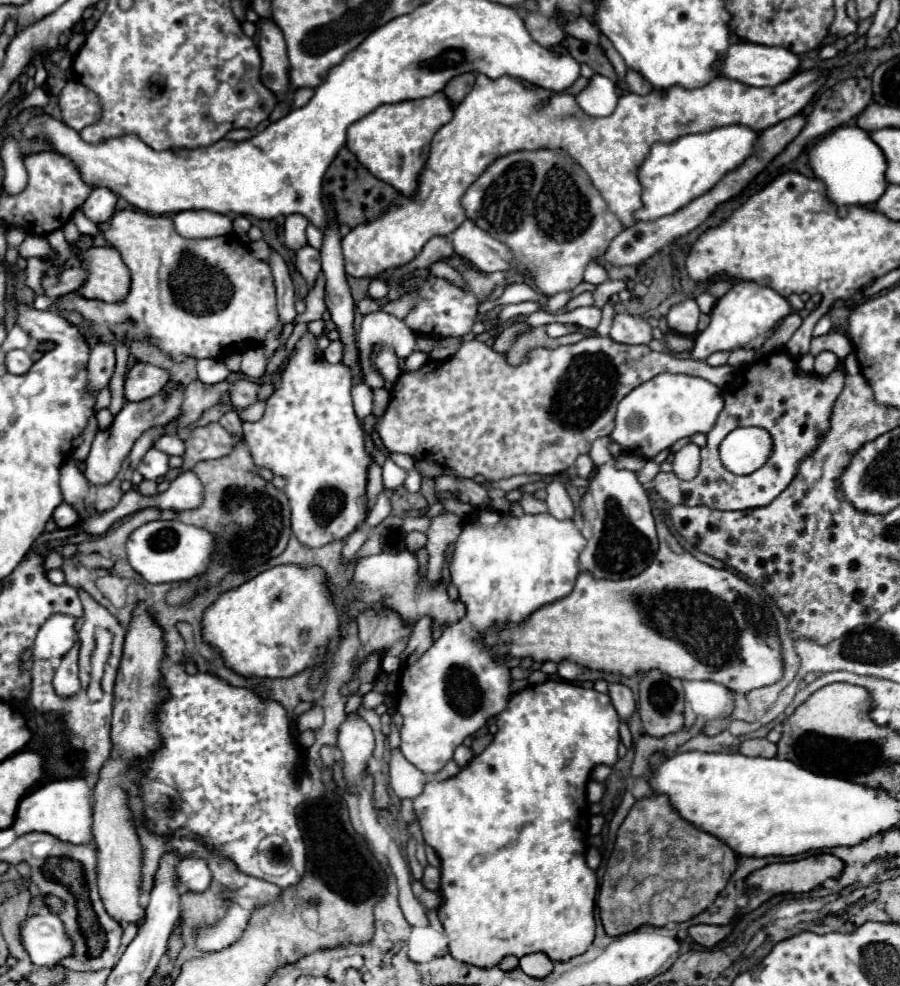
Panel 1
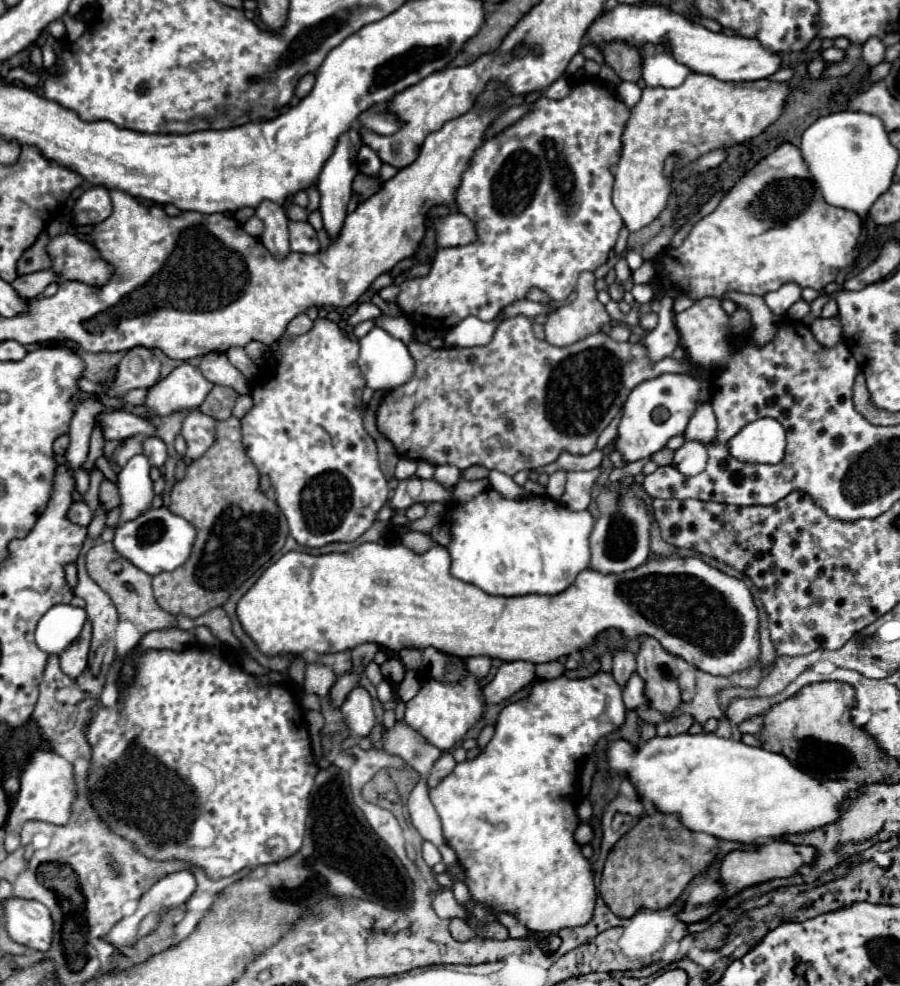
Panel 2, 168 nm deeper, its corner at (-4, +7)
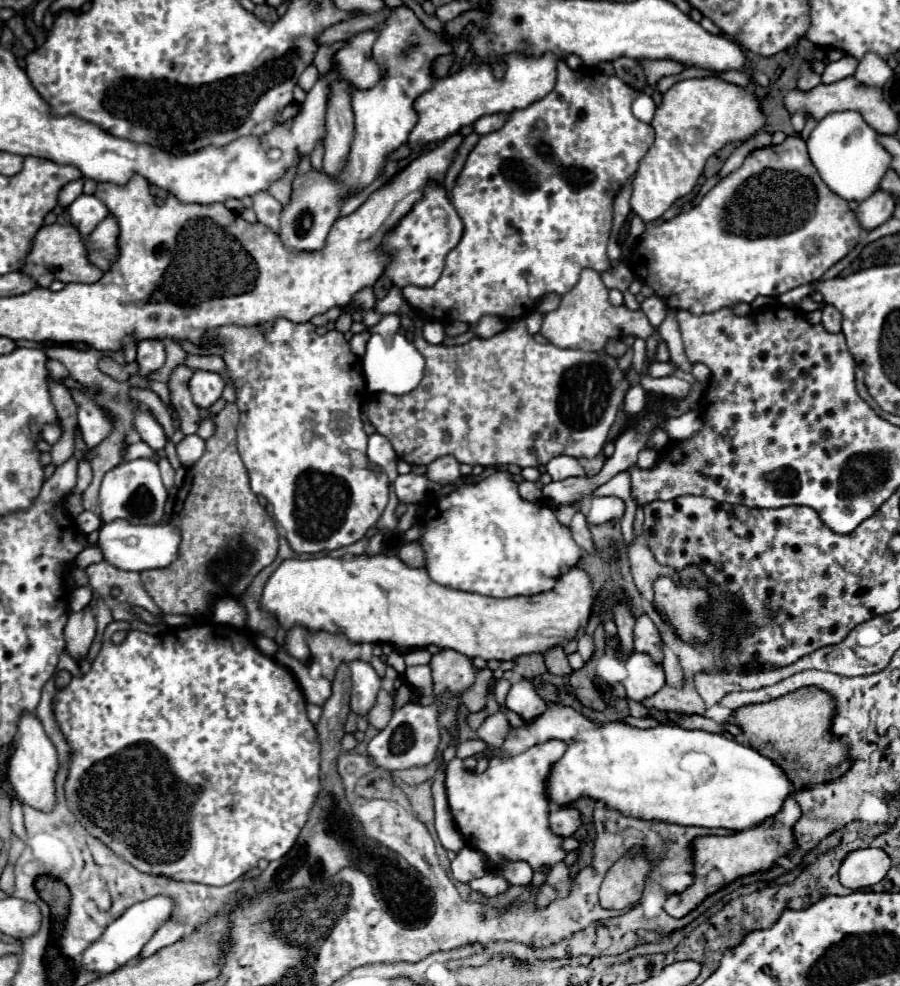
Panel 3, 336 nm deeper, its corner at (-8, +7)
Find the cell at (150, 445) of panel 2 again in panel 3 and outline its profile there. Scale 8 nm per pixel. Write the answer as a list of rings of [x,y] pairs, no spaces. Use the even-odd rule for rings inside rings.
[[[142,409],[142,411],[136,415],[134,427],[136,427],[136,431],[140,433],[142,441],[148,443],[154,451],[162,451],[162,449],[164,449],[164,445],[166,445],[164,429],[162,429],[160,423],[148,413],[148,409]]]

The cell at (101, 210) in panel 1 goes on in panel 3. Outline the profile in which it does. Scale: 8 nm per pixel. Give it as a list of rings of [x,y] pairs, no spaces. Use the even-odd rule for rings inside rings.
[[[80,195],[70,207],[70,221],[80,231],[82,237],[88,237],[104,217],[108,217],[108,207],[96,195]]]

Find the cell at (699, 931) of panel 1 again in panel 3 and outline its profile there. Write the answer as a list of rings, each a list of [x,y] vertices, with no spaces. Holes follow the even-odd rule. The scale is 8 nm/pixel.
[[[788,797],[782,811],[758,827],[738,831],[726,837],[698,837],[694,841],[694,885],[680,895],[678,893],[670,895],[664,903],[664,911],[672,917],[684,917],[690,911],[694,911],[708,895],[720,891],[724,885],[740,877],[772,869],[780,857],[796,849],[792,829],[798,819],[800,819],[800,805],[794,801],[794,797]]]

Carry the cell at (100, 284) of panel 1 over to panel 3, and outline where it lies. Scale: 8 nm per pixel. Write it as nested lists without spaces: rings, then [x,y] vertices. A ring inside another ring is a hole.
[[[44,225],[36,237],[34,237],[34,247],[30,255],[26,257],[26,265],[22,267],[24,273],[34,277],[34,281],[40,287],[50,287],[52,281],[62,281],[62,283],[96,283],[104,275],[102,269],[96,269],[88,261],[88,251],[84,247],[84,241],[78,233],[76,227],[72,225]]]

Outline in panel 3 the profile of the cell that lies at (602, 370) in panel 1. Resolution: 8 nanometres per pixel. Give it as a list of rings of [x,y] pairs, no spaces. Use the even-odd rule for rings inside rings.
[[[416,319],[414,325],[414,345],[426,359],[422,383],[406,395],[376,393],[366,413],[376,431],[392,443],[398,459],[410,465],[430,465],[444,455],[452,455],[458,463],[472,467],[518,465],[524,469],[546,465],[558,455],[590,459],[604,449],[622,397],[630,389],[626,371],[618,367],[616,357],[606,351],[560,349],[552,343],[536,343],[524,319],[512,321],[508,329],[490,339],[476,337],[456,347],[430,345],[422,337],[422,319]]]

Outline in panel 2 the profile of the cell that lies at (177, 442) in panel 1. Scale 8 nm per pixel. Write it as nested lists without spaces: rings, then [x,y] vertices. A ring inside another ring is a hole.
[[[102,411],[96,415],[96,425],[100,425],[104,439],[118,439],[118,441],[124,441],[134,435],[148,437],[156,433],[156,427],[152,423],[128,411]]]

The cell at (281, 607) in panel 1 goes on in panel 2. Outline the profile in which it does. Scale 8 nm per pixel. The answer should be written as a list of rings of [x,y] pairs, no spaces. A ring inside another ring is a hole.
[[[364,543],[348,553],[328,553],[318,557],[292,551],[282,555],[262,573],[240,599],[236,611],[244,631],[256,641],[264,655],[294,655],[308,649],[324,655],[354,649],[362,643],[378,643],[396,653],[408,647],[434,647],[464,659],[486,655],[490,659],[498,657],[502,661],[530,661],[538,665],[584,649],[594,643],[594,637],[600,631],[610,627],[620,629],[628,639],[650,635],[658,639],[666,651],[710,675],[730,675],[748,669],[760,653],[758,609],[750,589],[744,581],[724,575],[696,557],[650,559],[620,575],[604,575],[594,569],[584,569],[568,589],[548,597],[492,597],[450,575],[448,551],[440,545],[422,555],[416,555],[404,545],[380,543]]]

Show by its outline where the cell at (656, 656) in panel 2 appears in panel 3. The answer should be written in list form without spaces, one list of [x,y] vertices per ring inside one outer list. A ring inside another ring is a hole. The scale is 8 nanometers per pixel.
[[[642,615],[640,619],[636,619],[636,627],[634,627],[634,649],[638,653],[650,655],[652,661],[658,663],[658,665],[664,661],[660,631],[656,629],[656,625],[652,623],[652,619],[648,615]]]

